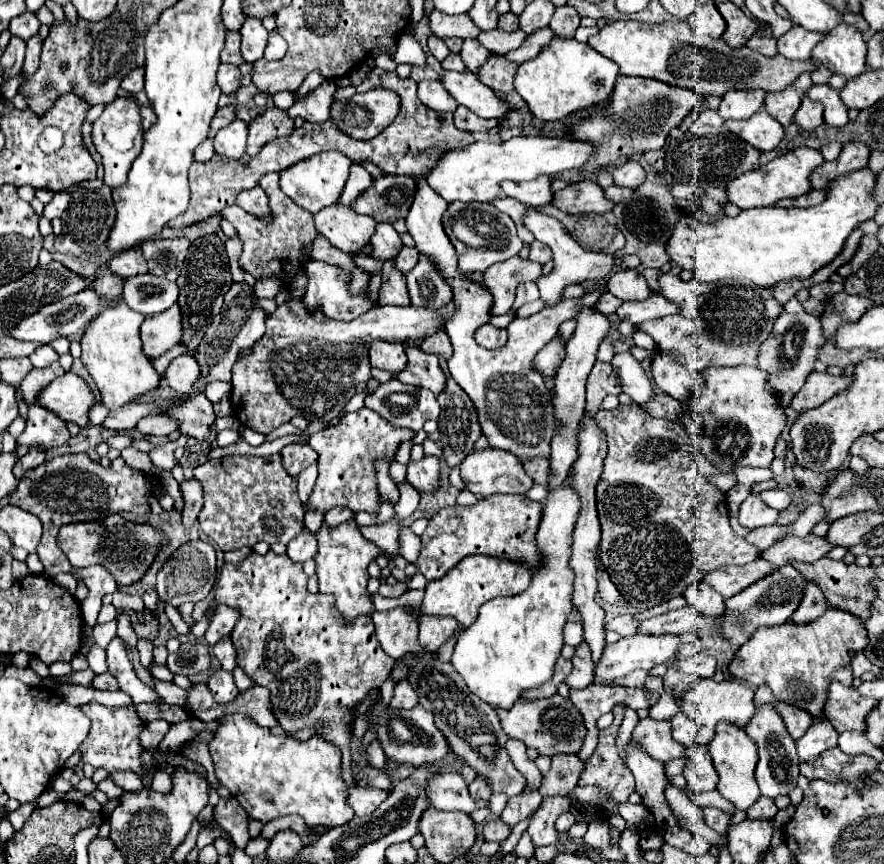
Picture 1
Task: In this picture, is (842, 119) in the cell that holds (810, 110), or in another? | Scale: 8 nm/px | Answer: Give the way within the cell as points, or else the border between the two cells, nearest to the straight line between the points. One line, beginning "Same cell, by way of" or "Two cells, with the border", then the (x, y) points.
Two cells, with the border (808, 95), (811, 99), (814, 99), (815, 101), (821, 102), (823, 104), (823, 125)

